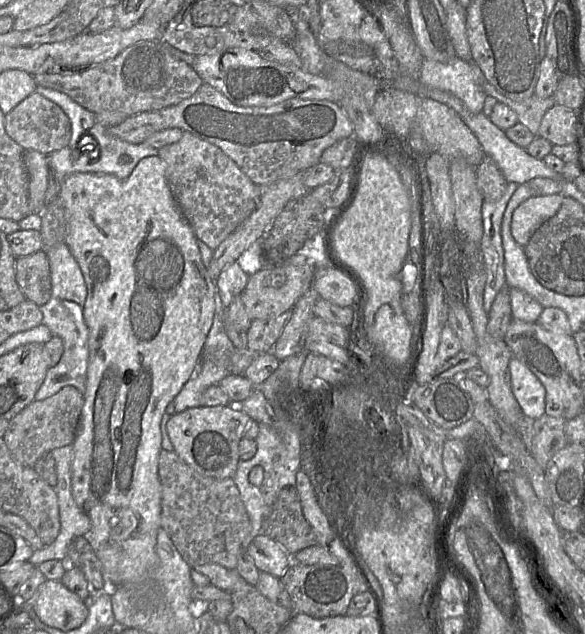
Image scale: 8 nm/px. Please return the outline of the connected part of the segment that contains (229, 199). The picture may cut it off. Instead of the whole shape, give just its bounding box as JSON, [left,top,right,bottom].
[158,131,261,250]

